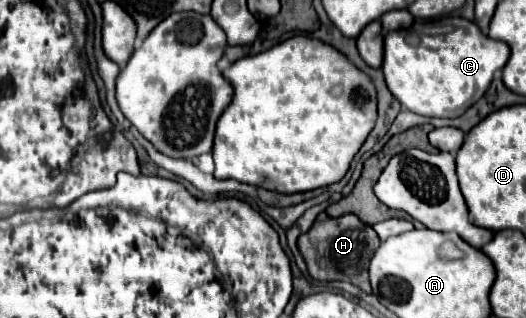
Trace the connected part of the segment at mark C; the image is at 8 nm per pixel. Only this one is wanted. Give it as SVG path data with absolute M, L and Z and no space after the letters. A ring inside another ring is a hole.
M447 17L435 23L441 25L441 33L425 35L415 29L387 33L381 69L389 91L405 109L425 117L461 117L487 91L493 73L503 69L509 47L485 37L473 21L463 17Z

